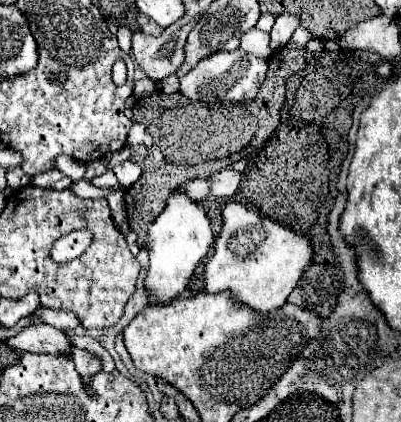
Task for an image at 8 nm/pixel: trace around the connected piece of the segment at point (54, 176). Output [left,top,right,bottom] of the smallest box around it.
[31,169,71,191]

